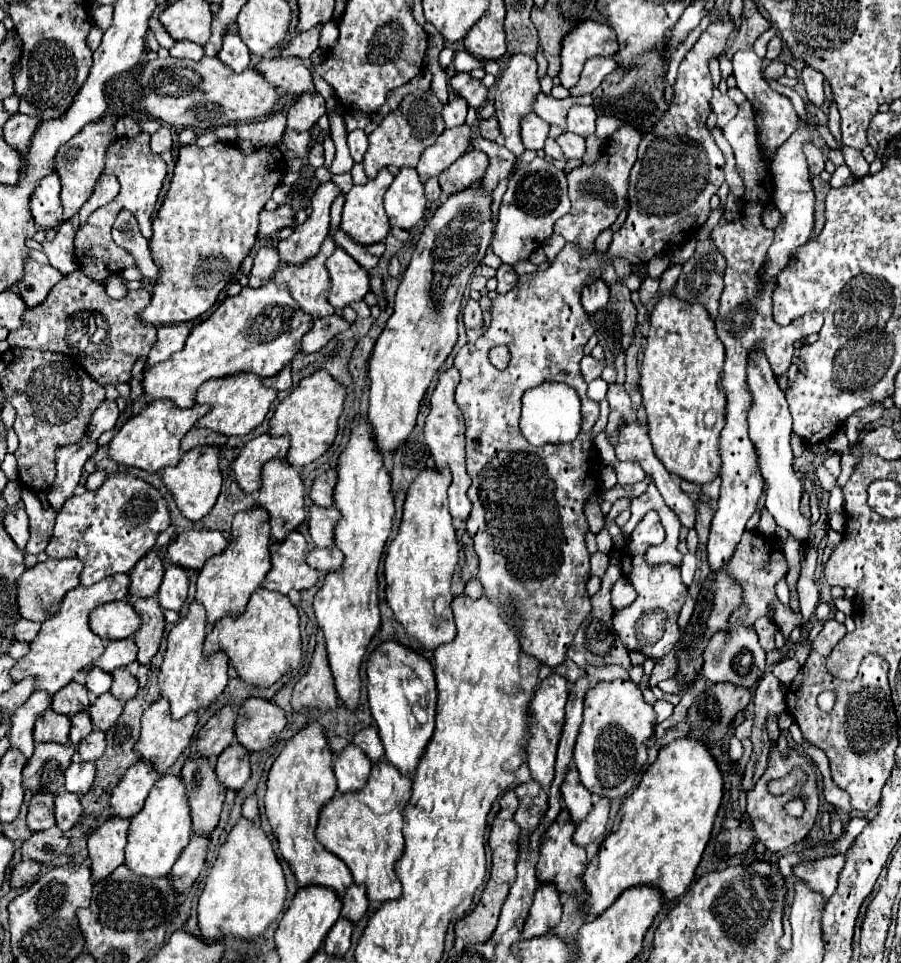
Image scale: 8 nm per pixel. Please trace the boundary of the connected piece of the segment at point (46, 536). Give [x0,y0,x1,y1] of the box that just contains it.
[22,488,56,554]

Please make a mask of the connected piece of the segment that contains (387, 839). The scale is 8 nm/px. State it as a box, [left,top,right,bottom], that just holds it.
[316,760,412,904]

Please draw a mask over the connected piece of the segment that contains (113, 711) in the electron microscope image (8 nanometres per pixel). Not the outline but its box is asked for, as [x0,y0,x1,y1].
[90,694,124,732]

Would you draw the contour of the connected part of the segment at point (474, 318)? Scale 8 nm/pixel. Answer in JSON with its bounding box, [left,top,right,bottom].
[464,300,482,328]

